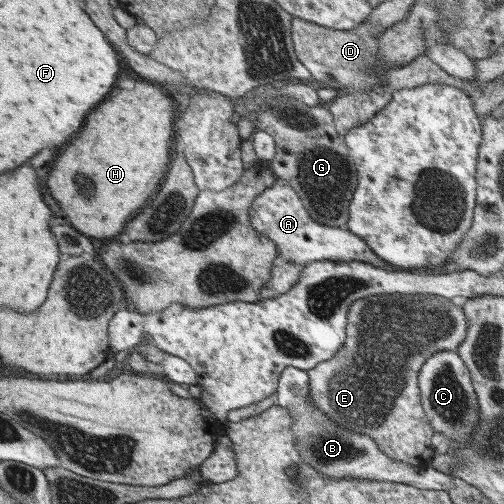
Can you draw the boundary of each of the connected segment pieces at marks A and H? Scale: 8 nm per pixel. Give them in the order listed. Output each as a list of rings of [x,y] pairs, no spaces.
[[[277,178],[275,184],[264,190],[252,204],[251,222],[253,226],[261,234],[277,243],[281,256],[297,264],[305,264],[305,266],[321,260],[341,259],[366,261],[369,264],[381,266],[381,268],[396,270],[394,266],[377,258],[361,237],[352,231],[344,227],[330,227],[313,220],[302,202],[303,199],[288,180]]]
[[[137,82],[133,90],[121,90],[121,94],[111,96],[101,104],[101,108],[91,112],[89,124],[85,124],[81,136],[75,138],[73,144],[69,144],[67,150],[57,158],[55,168],[51,170],[53,178],[49,174],[47,186],[51,188],[51,194],[61,204],[61,208],[67,212],[71,224],[79,224],[77,230],[83,230],[83,234],[93,238],[113,238],[123,232],[125,224],[135,216],[135,212],[143,208],[149,198],[159,190],[159,182],[169,170],[165,166],[171,164],[171,144],[175,136],[173,100],[163,94],[161,87]]]

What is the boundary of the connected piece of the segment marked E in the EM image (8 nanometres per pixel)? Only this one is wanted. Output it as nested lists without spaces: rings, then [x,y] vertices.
[[[377,294],[356,300],[349,309],[348,339],[344,347],[333,359],[309,371],[312,402],[345,428],[372,437],[380,451],[388,456],[412,466],[425,466],[433,454],[429,440],[434,430],[420,401],[417,373],[431,353],[454,351],[461,344],[467,332],[463,311],[449,299],[435,294],[419,301],[411,295]]]

